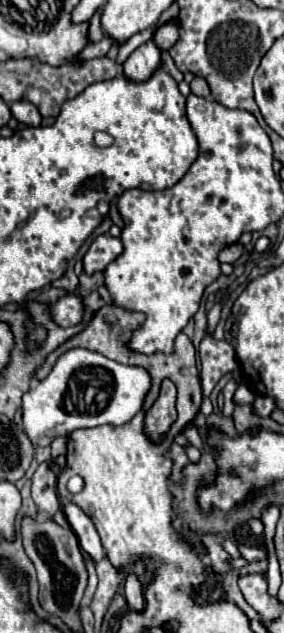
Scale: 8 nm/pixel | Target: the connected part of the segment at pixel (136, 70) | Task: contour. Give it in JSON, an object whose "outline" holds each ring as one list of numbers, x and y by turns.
{"outline":[[152,40,138,46,124,62,124,74,136,82,150,78,150,74,160,66,160,50]]}

